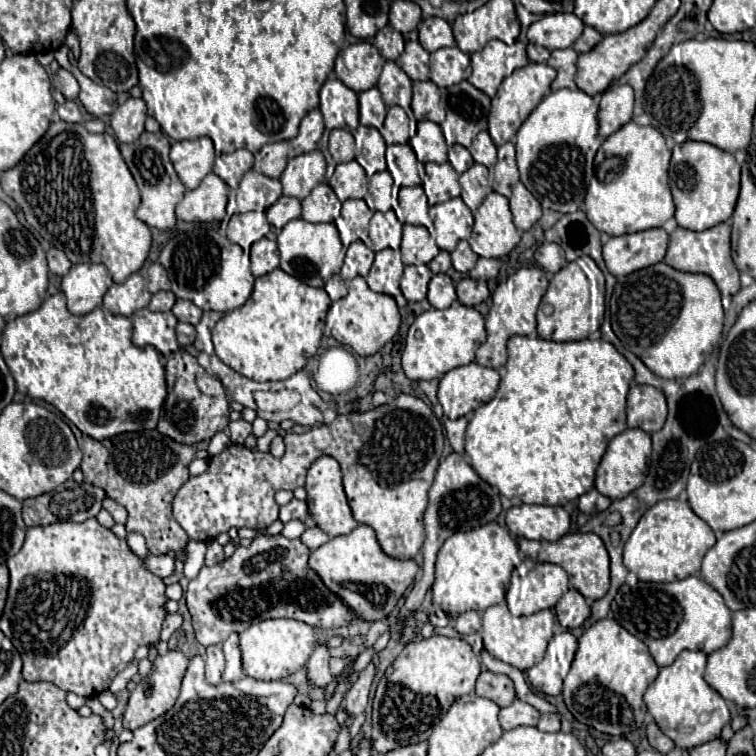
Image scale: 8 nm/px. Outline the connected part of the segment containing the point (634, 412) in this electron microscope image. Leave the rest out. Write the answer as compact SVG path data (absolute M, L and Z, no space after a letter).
M633 385L629 389L627 395L627 427L637 427L643 429L647 433L655 433L659 431L659 427L663 427L667 417L667 401L663 391L651 387L651 385Z

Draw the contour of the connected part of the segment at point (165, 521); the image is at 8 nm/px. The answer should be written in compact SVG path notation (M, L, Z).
M153 429L153 431L123 433L123 435L105 439L105 441L95 441L91 437L83 437L81 451L83 451L81 471L85 475L85 481L101 487L107 493L107 497L111 497L113 501L117 501L119 505L123 505L127 509L127 513L129 513L127 523L125 523L127 531L141 533L147 541L147 549L153 555L167 555L169 551L181 551L187 547L189 537L187 537L185 529L175 521L175 517L171 513L171 501L177 495L177 491L181 489L181 485L189 479L187 467L195 459L195 447L177 443Z

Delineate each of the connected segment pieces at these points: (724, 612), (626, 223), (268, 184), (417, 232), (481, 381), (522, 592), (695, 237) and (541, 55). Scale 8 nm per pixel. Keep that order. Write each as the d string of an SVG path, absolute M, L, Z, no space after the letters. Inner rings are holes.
M629 573L611 603L611 611L621 627L649 647L659 667L671 665L683 649L709 655L731 639L731 611L723 597L695 575L673 583L645 583Z
M633 121L625 123L621 129L617 129L613 135L609 135L603 143L605 159L595 171L595 179L587 187L585 195L585 213L587 219L603 233L607 235L625 235L625 233L637 233L661 227L667 219L671 219L675 213L675 205L671 191L669 191L669 177L667 167L671 159L671 151L665 147L665 137L655 131L653 127L643 127Z
M247 171L237 187L239 213L267 211L281 197L279 179L265 177L257 171Z
M403 225L401 253L405 265L423 265L429 263L439 253L439 247L425 227Z
M477 363L455 367L439 381L439 403L449 419L465 417L475 407L493 399L499 387L499 373Z
M527 557L521 559L519 567L513 570L511 583L507 589L507 605L513 615L533 615L543 609L553 609L559 597L570 588L567 573L553 563L541 563L541 561L531 561Z
M719 223L711 229L701 231L701 233L677 227L669 235L669 249L667 249L667 255L665 255L665 263L671 265L677 271L709 275L715 281L715 285L719 287L721 295L735 295L741 285L739 285L739 271L737 271L737 267L731 259L729 235L731 235L731 225L729 223Z
M529 43L529 45L527 45L527 57L529 57L529 61L545 63L545 61L549 59L549 51L547 51L545 47L539 47L539 45Z

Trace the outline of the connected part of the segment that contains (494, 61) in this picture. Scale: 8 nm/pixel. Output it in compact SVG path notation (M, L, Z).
M493 39L481 51L471 55L473 73L469 83L489 97L495 97L497 87L505 77L505 47L507 45L503 41Z

